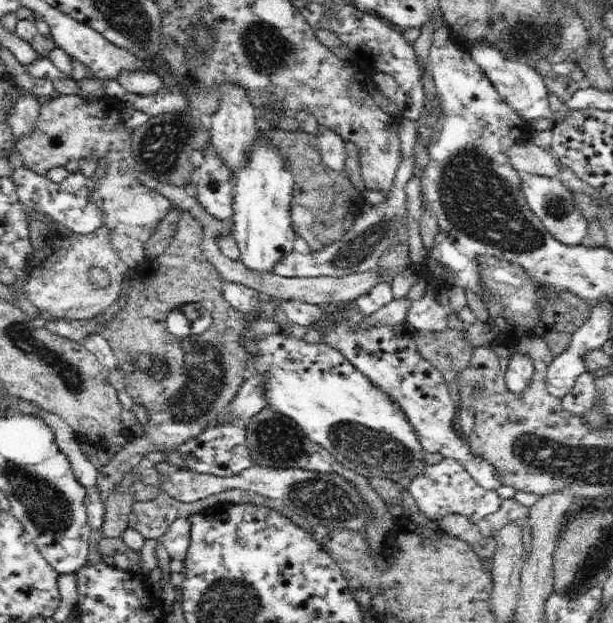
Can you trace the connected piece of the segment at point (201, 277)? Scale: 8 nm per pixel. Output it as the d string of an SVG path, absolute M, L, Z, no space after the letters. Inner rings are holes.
M182 211L177 222L177 229L172 235L167 249L156 258L152 259L152 271L141 273L141 285L131 285L126 304L115 312L115 315L100 332L107 340L114 352L114 364L124 375L126 386L124 389L134 399L136 404L141 404L148 413L148 423L143 435L134 437L129 443L115 452L109 463L98 469L96 487L105 501L115 486L144 462L143 456L151 451L175 450L179 444L199 435L221 413L227 410L231 401L235 399L240 385L244 382L243 371L250 359L247 350L242 346L242 335L246 327L246 316L235 309L223 296L222 283L219 272L206 261L202 254L200 241L206 232L188 212ZM185 303L199 303L211 313L212 323L200 335L192 334L186 338L179 338L171 334L165 325L165 319L169 312L177 306Z

